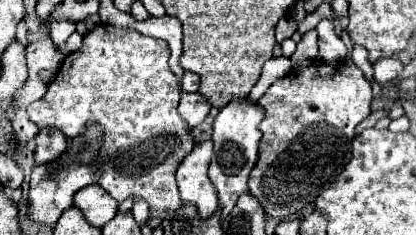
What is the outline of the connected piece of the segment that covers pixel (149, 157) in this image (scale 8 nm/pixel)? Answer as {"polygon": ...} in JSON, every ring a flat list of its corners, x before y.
{"polygon":[[102,23,84,37,80,51,66,55,54,81,48,83,46,95,40,101,28,105,28,117,38,125,38,129,54,127,68,139,80,137,88,125,98,123,102,127,102,143,96,185,104,187,118,203,128,197,144,199,150,207,150,213,158,219,166,219,182,205,174,173,182,159,196,147,188,123,178,113,180,87,168,67,168,59,170,47,164,39,146,37,134,29]]}

